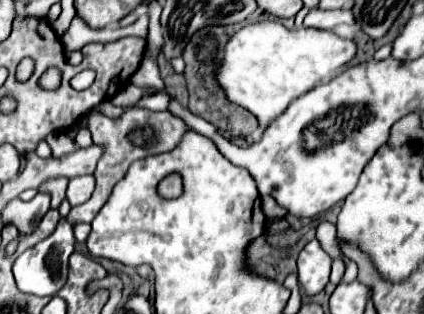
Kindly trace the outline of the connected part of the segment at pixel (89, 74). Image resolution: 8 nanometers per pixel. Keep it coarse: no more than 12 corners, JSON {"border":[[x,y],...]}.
{"border":[[87,69],[71,79],[73,89],[81,91],[93,83],[95,71]]}

